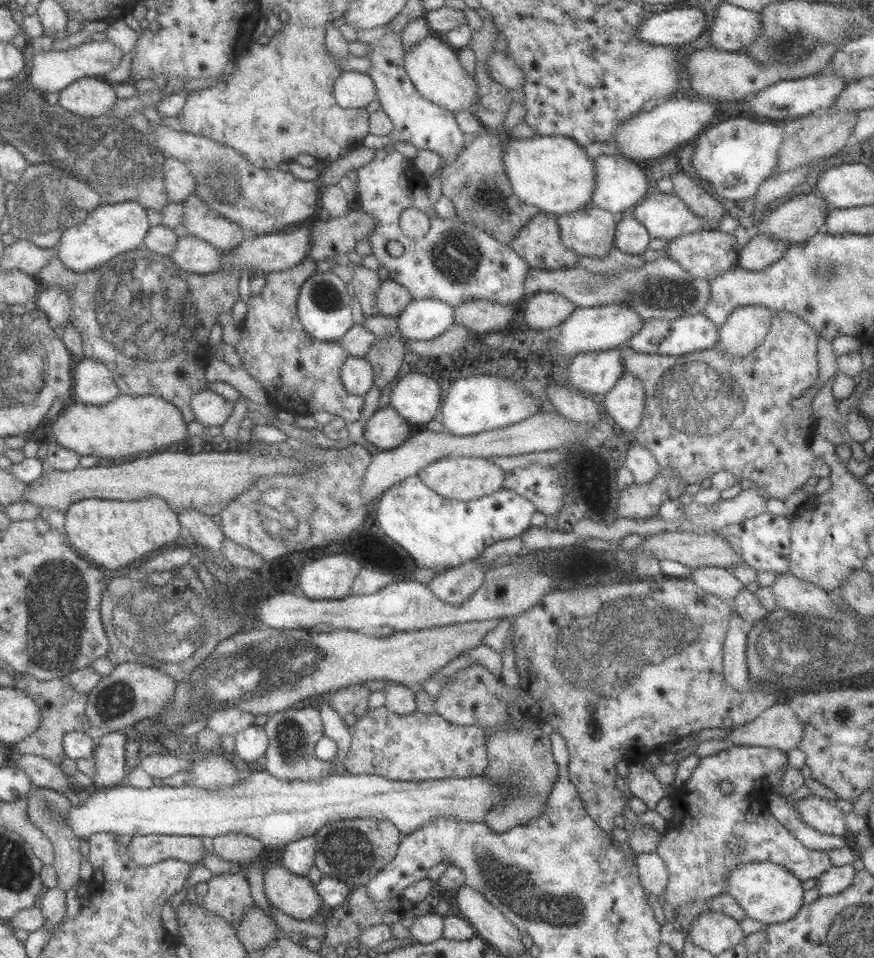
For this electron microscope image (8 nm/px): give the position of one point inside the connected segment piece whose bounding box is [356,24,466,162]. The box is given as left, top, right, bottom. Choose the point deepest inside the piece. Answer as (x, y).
(416, 121)

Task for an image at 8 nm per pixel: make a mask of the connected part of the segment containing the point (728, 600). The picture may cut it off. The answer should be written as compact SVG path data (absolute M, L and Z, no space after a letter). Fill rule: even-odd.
M716 566L694 568L688 578L701 590L721 598L727 606L732 608L734 606L733 598L744 587L731 571Z

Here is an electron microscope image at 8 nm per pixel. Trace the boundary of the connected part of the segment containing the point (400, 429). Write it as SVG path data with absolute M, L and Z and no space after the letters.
M391 406L378 408L364 426L364 437L379 451L393 450L411 436L411 426Z

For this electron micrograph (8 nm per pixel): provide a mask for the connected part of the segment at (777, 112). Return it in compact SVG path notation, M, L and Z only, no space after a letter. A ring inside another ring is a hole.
M830 69L803 78L778 80L749 96L745 100L745 106L747 106L749 114L755 114L755 116L791 121L795 120L795 118L813 115L833 107L837 95L841 94L842 88L845 88L846 83L847 81L844 78L838 77Z

